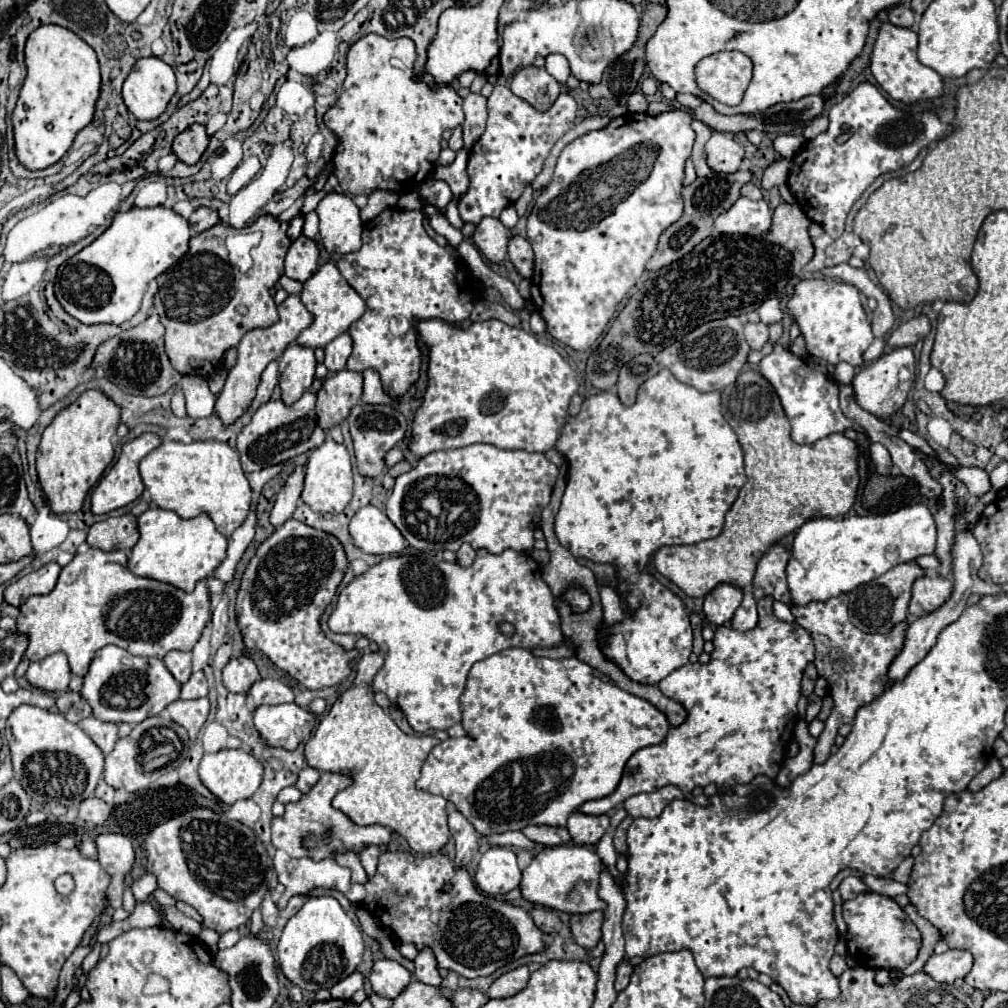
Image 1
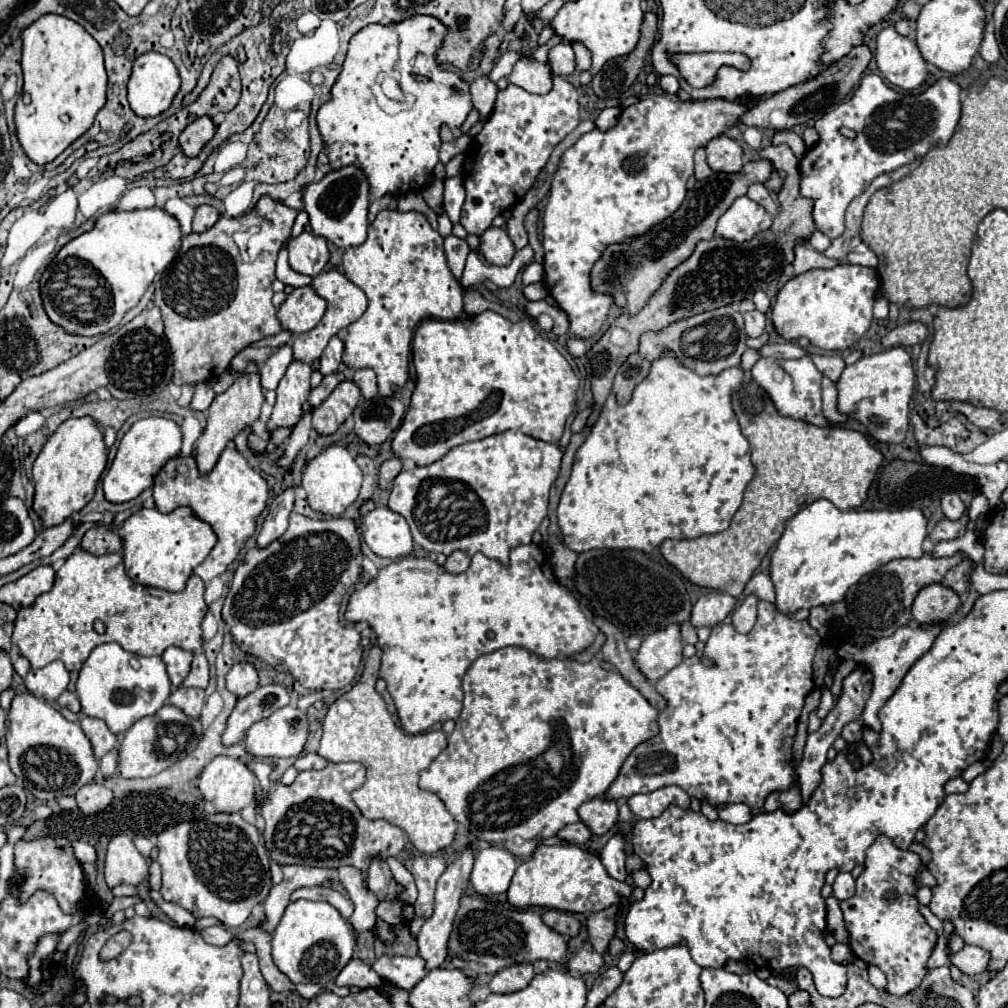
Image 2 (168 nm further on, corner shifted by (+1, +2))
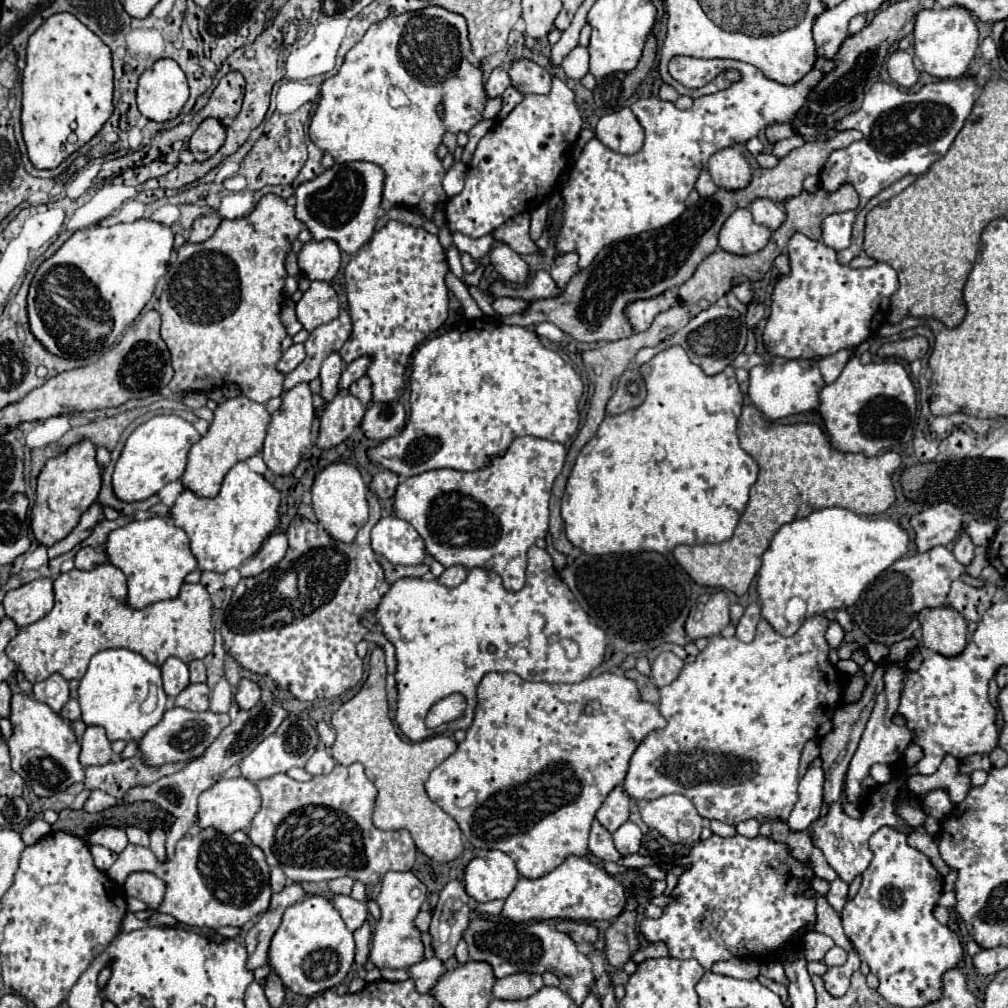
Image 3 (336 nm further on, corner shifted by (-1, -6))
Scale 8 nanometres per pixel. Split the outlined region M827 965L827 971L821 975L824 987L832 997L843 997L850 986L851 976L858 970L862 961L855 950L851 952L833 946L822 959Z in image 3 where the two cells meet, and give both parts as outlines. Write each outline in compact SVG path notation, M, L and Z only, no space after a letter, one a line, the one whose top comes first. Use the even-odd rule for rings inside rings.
M833 946L827 951L825 958L822 959L827 966L844 965L848 958L848 951L841 949L841 947Z
M855 950L848 952L848 958L844 965L827 966L827 971L821 975L824 987L832 997L843 997L850 986L851 976L858 970L862 961L859 960Z

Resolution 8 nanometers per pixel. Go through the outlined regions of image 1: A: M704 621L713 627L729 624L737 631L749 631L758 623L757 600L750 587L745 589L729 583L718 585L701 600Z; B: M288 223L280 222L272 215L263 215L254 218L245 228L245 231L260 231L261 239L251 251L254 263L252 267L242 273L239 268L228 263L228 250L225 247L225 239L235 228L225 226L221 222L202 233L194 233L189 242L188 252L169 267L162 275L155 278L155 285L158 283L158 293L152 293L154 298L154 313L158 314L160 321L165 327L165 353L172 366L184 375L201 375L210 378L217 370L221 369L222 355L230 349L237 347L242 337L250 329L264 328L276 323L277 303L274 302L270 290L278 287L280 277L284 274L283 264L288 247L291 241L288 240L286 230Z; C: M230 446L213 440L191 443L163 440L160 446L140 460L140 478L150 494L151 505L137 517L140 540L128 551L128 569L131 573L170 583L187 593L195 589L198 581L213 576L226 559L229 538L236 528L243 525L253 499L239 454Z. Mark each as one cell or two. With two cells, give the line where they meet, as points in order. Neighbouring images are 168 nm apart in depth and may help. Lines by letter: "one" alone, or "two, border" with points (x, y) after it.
A: two, border (744, 589), (742, 591), (742, 599), (731, 616), (729, 624)
B: one
C: two, border (151, 505), (173, 510), (182, 518), (197, 515), (206, 516), (228, 538)

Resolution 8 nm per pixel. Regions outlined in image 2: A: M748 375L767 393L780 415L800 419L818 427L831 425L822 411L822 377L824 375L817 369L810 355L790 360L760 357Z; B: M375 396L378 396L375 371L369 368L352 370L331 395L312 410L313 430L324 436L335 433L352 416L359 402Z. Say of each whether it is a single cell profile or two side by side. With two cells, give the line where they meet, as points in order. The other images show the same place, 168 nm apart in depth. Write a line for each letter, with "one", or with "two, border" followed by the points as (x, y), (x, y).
A: one
B: two, border (349, 376), (357, 387), (363, 398)

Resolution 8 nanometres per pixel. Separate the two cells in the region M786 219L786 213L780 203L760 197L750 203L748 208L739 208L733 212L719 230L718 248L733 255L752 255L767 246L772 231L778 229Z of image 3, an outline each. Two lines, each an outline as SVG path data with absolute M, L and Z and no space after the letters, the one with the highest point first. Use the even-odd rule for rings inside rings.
M764 197L751 202L748 209L750 209L756 223L765 225L771 232L778 229L786 219L786 213L780 207L780 203Z
M748 208L733 212L719 230L718 248L733 255L752 255L767 246L772 232L756 223Z

